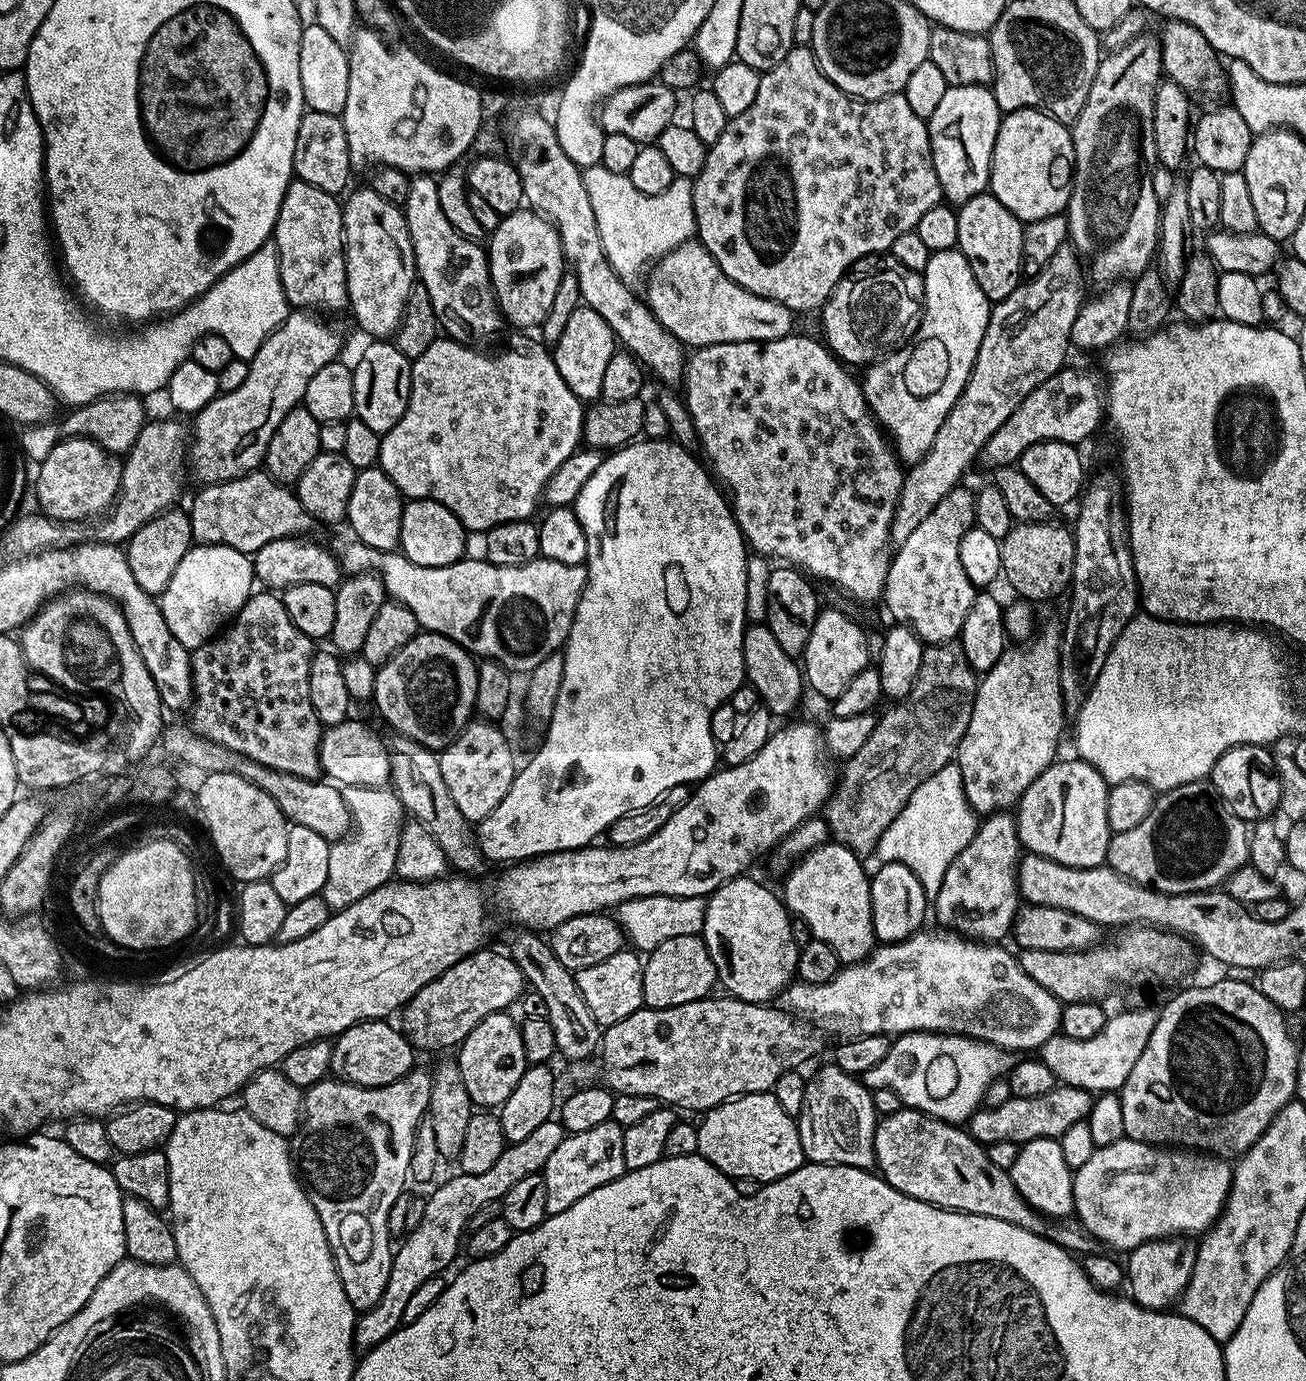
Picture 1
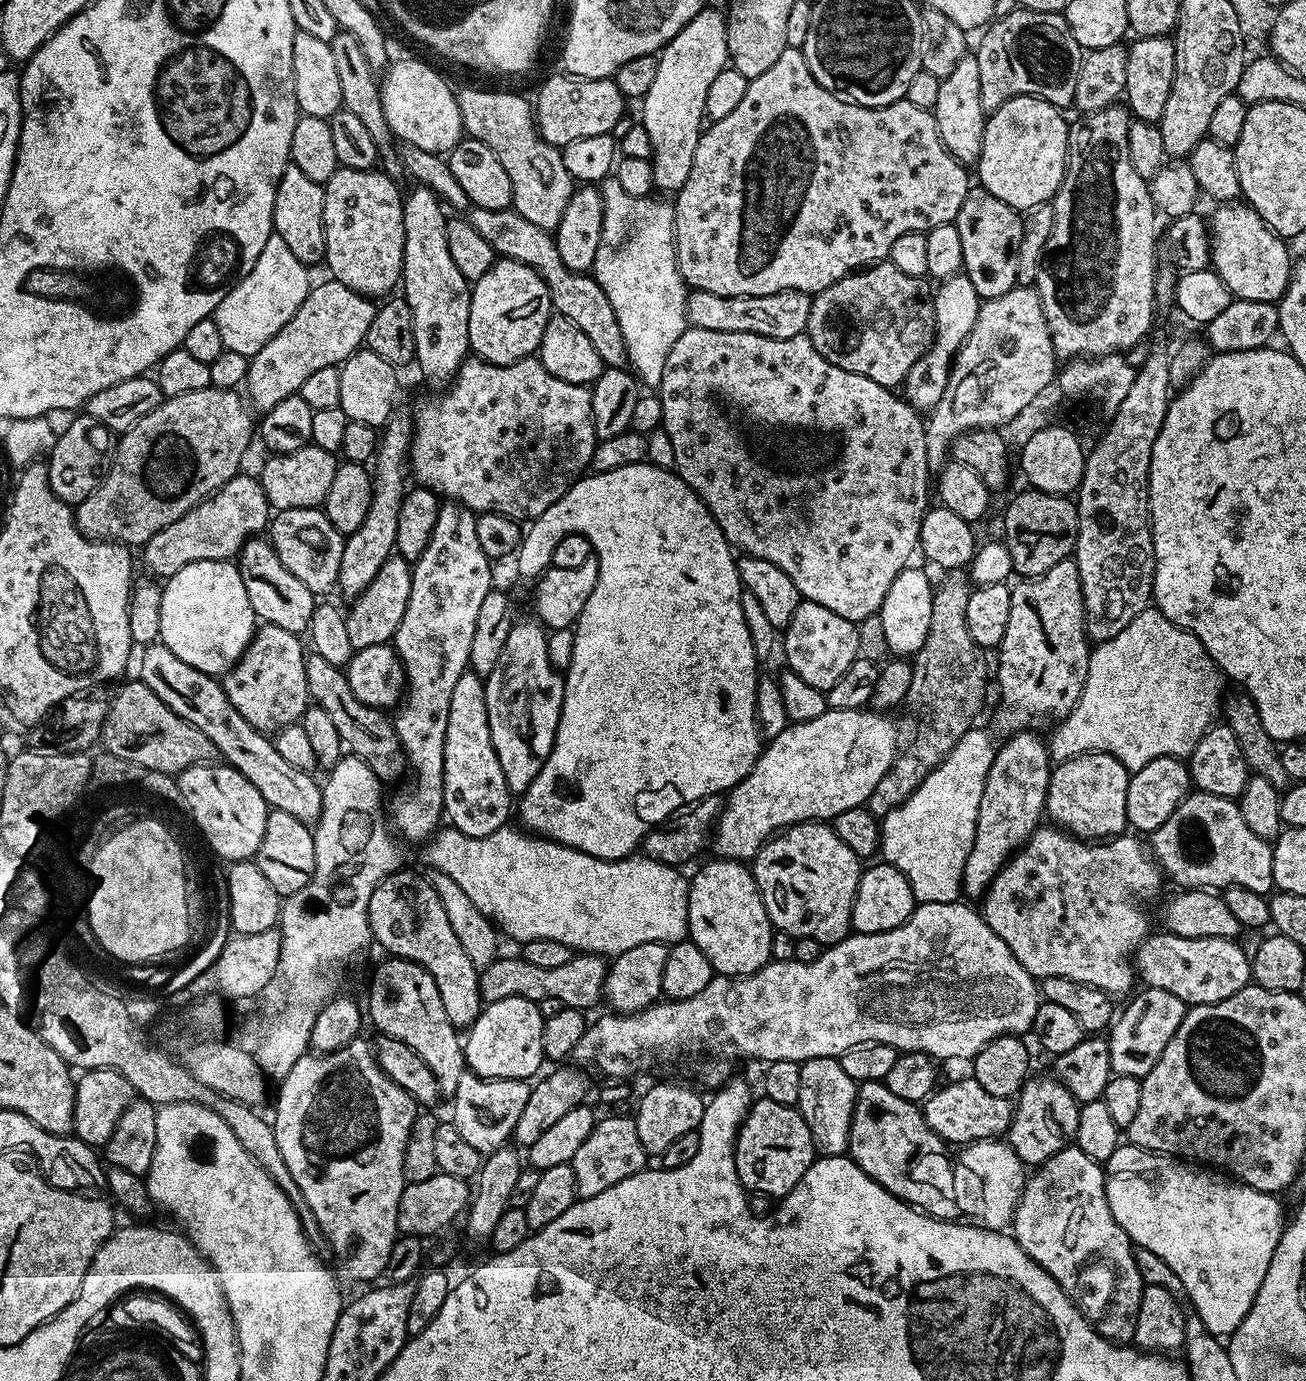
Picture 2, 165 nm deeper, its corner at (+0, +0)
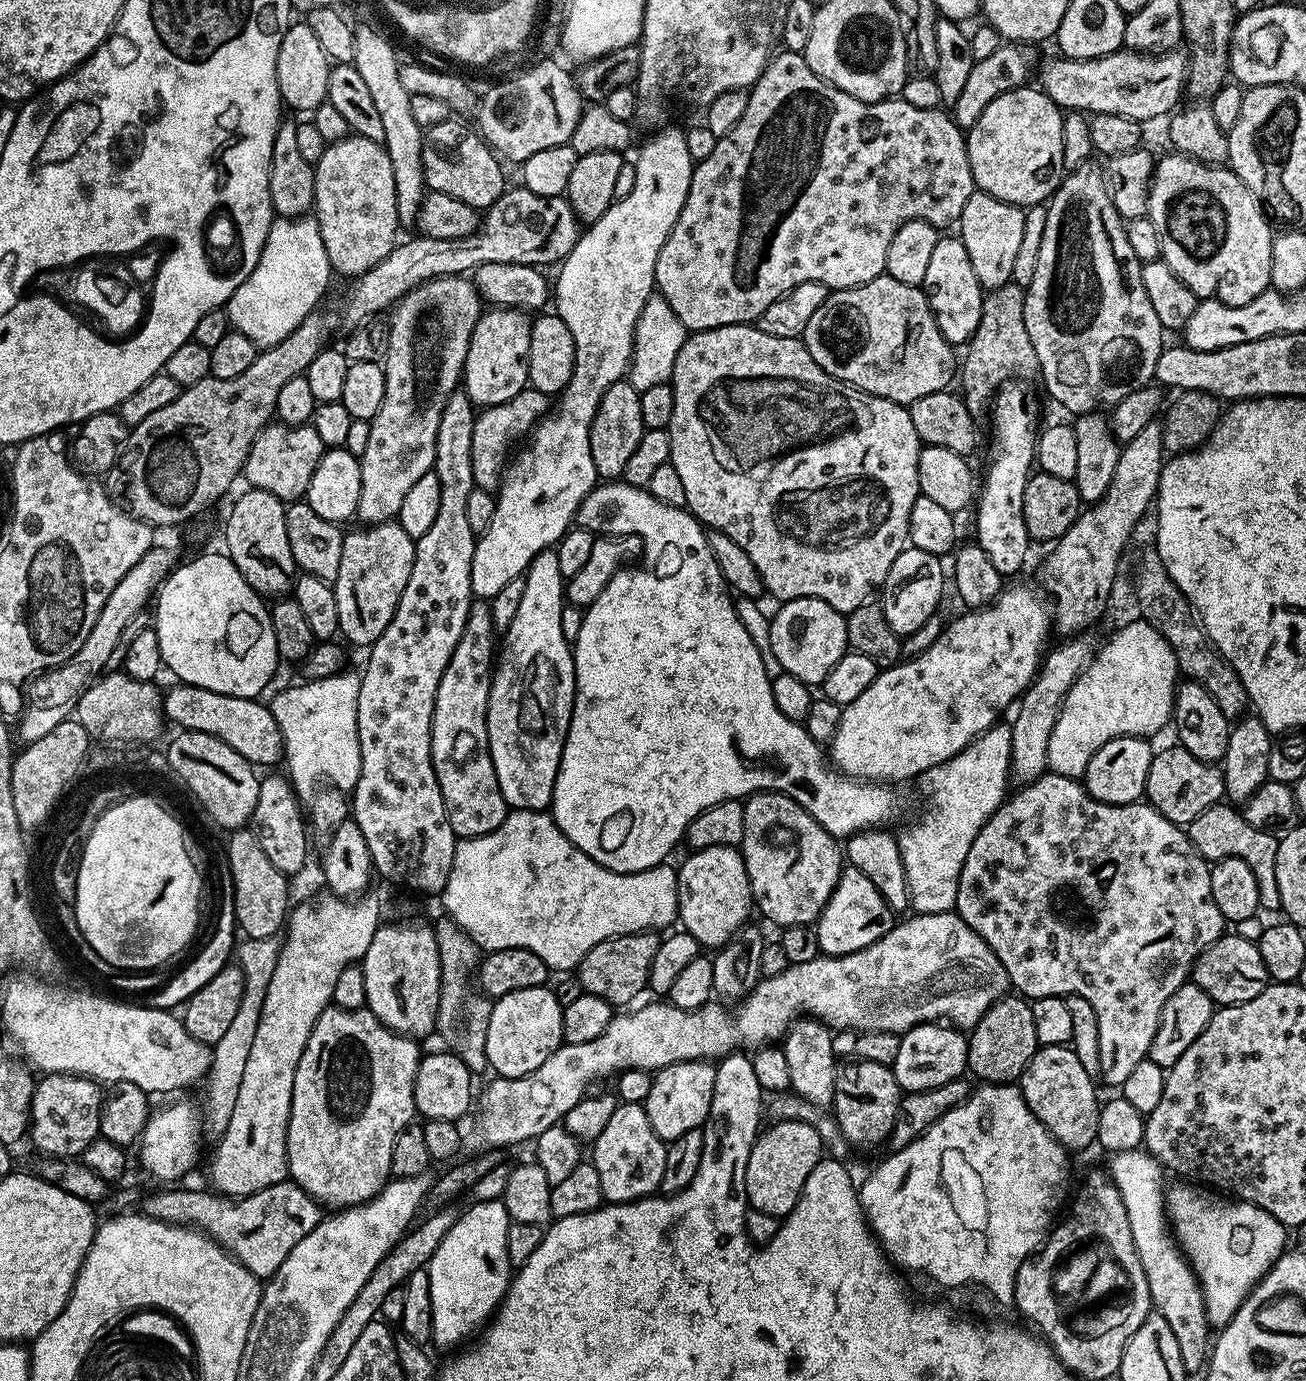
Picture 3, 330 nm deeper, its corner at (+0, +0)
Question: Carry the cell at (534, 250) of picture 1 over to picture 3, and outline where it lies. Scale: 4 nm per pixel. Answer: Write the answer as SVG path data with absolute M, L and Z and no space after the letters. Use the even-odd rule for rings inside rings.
M492 306L481 315L472 331L462 377L462 391L477 409L493 408L510 402L510 398L529 387L528 355L531 329L532 320L529 313L519 308Z

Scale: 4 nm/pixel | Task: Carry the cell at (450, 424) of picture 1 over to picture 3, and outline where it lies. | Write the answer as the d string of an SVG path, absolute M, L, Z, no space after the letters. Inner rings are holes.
M529 386L514 398L510 398L510 402L493 408L485 408L477 415L474 422L474 446L472 447L476 487L489 490L499 489L500 477L503 476L505 467L509 463L510 453L517 447L516 440L523 441L531 433L537 421L549 415L548 404L550 404L549 397L539 392L537 388Z

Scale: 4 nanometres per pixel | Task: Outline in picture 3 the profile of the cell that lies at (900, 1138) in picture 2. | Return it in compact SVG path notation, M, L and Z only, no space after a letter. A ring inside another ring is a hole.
M849 1059L837 1067L830 1108L841 1134L853 1149L872 1148L891 1137L901 1095L900 1083L889 1065Z

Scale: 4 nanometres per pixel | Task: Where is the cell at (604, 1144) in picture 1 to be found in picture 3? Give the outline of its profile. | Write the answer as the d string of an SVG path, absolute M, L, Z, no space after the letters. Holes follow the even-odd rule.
M617 1103L614 1114L610 1114L610 1122L598 1134L596 1140L591 1141L592 1156L590 1162L594 1170L598 1170L598 1178L602 1181L602 1194L610 1204L625 1204L631 1200L640 1200L643 1196L651 1196L657 1191L662 1182L662 1170L666 1170L666 1154L668 1153L665 1141L654 1134L654 1126L650 1126L650 1118L646 1118L643 1104Z

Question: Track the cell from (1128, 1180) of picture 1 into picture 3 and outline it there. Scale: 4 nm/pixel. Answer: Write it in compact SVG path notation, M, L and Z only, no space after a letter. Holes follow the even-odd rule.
M1192 1182L1176 1183L1180 1184L1166 1192L1166 1215L1171 1231L1196 1271L1204 1291L1209 1325L1226 1325L1232 1321L1252 1287L1272 1269L1278 1257L1284 1255L1289 1229L1257 1204L1246 1204Z

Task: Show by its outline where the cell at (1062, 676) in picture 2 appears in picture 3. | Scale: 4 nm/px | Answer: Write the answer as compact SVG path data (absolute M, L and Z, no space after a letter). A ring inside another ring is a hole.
M1156 422L1147 424L1142 434L1121 447L1118 470L1114 470L1108 493L1095 504L1085 507L1070 530L1051 545L1052 553L1040 568L1040 580L1048 591L1051 623L1055 631L1057 628L1061 632L1061 637L1087 633L1088 627L1107 610L1112 587L1116 584L1116 571L1120 568L1120 555L1144 511L1153 507L1160 470L1165 463L1161 425Z

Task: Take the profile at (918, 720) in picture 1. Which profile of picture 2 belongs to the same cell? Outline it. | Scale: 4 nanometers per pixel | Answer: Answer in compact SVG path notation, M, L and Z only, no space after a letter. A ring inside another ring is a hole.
M949 568L941 576L944 577L942 577L941 580L938 580L932 594L932 609L930 610L930 634L926 634L926 642L922 642L922 650L918 650L914 659L912 660L914 678L910 681L910 694L908 695L906 701L907 707L912 707L914 711L928 713L925 714L924 725L917 730L916 737L914 737L913 740L905 746L905 748L903 745L902 751L899 753L899 755L897 755L896 761L894 761L892 764L892 768L889 769L886 775L884 775L882 782L878 782L878 786L874 790L874 794L870 794L866 807L868 811L877 818L884 817L887 812L894 810L902 802L906 802L906 798L910 798L910 794L914 790L918 790L918 786L921 784L921 782L926 779L927 776L931 774L932 771L943 762L943 760L946 759L946 757L948 757L950 750L954 750L954 746L958 746L958 742L962 738L962 734L966 734L977 723L976 715L978 715L984 708L984 695L986 695L988 692L988 684L990 688L990 660L988 664L987 658L984 657L987 656L985 649L979 648L979 646L977 646L977 644L974 642L974 638L970 638L970 626L966 626L966 606L970 602L970 594L972 593L972 589L974 587L969 573L962 568Z

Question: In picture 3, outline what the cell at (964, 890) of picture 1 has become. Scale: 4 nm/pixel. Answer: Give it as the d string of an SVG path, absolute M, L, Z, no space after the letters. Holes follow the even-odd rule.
M1076 634L1065 639L1058 648L1049 651L1043 657L1036 673L1036 679L1029 684L1023 696L1019 697L1015 705L1016 717L1010 720L1012 738L1010 740L1010 762L1008 771L1013 785L1023 786L1033 784L1037 778L1045 775L1048 768L1048 747L1050 734L1054 734L1054 722L1064 704L1070 686L1080 677L1081 672L1095 658L1098 651L1097 641L1091 640L1091 635Z

